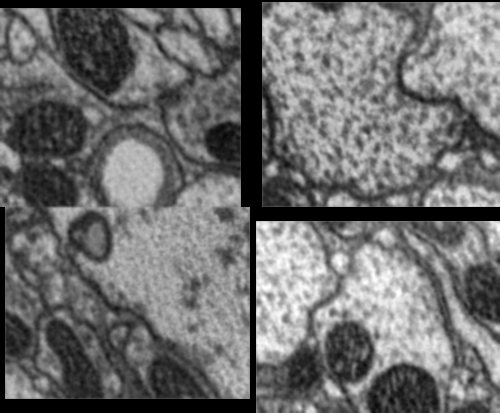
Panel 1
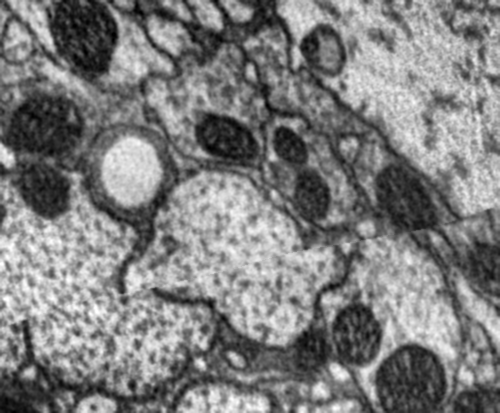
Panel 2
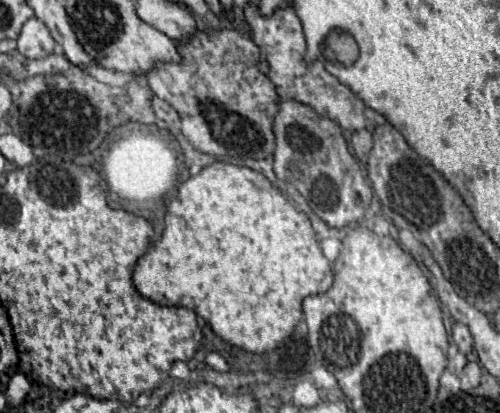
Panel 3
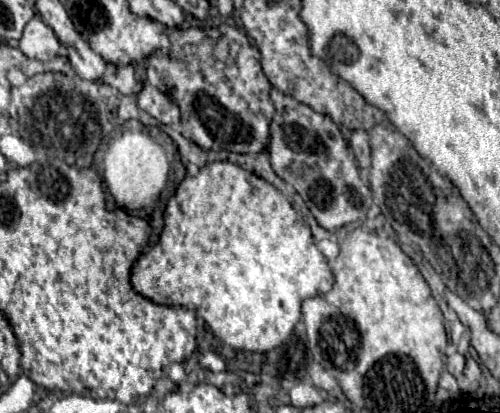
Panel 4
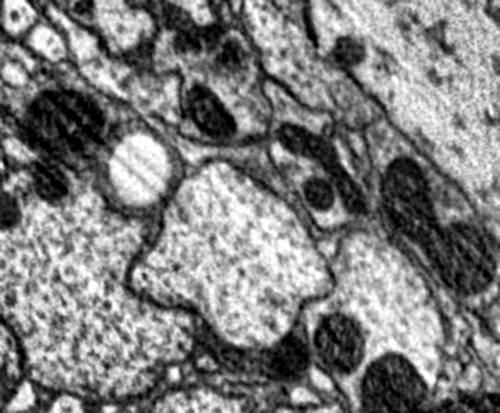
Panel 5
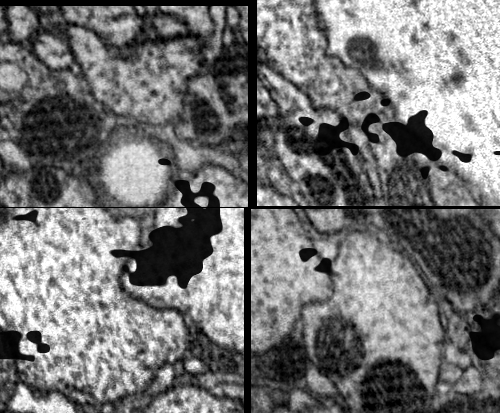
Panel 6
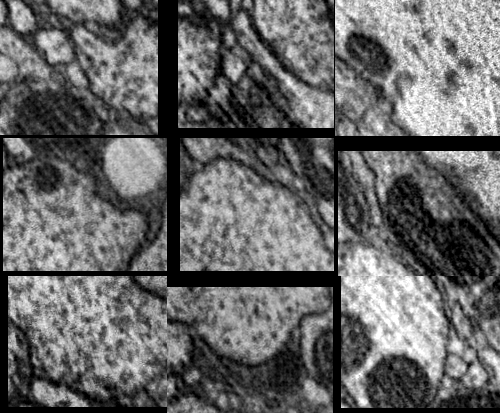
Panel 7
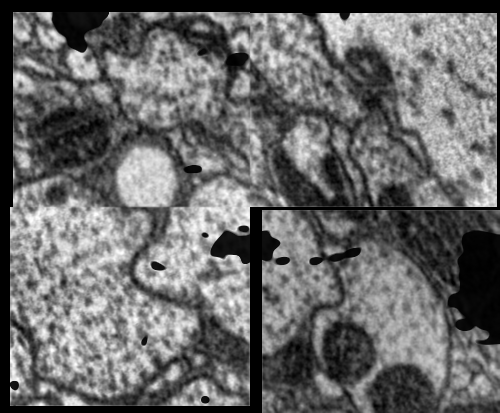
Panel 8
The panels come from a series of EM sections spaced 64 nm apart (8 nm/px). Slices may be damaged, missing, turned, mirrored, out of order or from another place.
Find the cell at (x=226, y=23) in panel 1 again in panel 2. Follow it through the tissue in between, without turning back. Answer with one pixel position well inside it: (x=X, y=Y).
(x=211, y=17)

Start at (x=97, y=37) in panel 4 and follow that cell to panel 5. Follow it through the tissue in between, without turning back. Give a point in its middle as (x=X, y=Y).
(x=99, y=3)

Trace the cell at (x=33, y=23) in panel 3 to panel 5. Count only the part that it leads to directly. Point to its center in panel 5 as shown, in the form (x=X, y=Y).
(x=44, y=40)

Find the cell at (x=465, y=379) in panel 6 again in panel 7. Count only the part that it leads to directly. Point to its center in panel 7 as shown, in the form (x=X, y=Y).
(x=477, y=378)

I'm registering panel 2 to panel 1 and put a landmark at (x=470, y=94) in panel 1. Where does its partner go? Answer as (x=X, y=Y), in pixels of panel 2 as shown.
(x=223, y=295)

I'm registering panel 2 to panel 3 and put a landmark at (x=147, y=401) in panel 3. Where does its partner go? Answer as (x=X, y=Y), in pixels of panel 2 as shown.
(x=161, y=397)

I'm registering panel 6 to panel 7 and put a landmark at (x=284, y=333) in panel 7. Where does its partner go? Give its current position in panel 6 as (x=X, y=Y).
(x=285, y=324)

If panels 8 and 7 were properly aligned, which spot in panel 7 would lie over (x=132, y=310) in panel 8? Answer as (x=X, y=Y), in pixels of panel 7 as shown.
(x=130, y=310)

